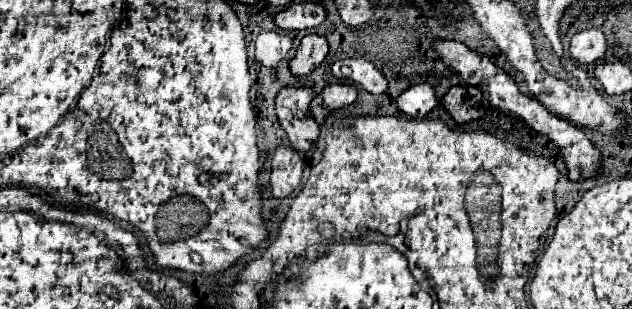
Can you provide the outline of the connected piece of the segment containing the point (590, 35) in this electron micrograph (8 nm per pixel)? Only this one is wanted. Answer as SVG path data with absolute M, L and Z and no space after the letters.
M597 28L577 32L571 38L569 52L571 52L573 60L579 64L593 64L593 62L601 60L605 56L605 50L607 50L605 34Z

